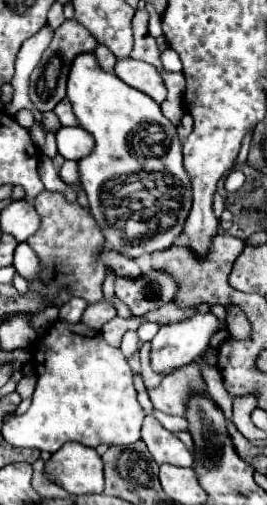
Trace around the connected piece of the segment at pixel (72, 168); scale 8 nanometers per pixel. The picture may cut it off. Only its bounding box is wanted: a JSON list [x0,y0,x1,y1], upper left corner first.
[60,161,80,185]

